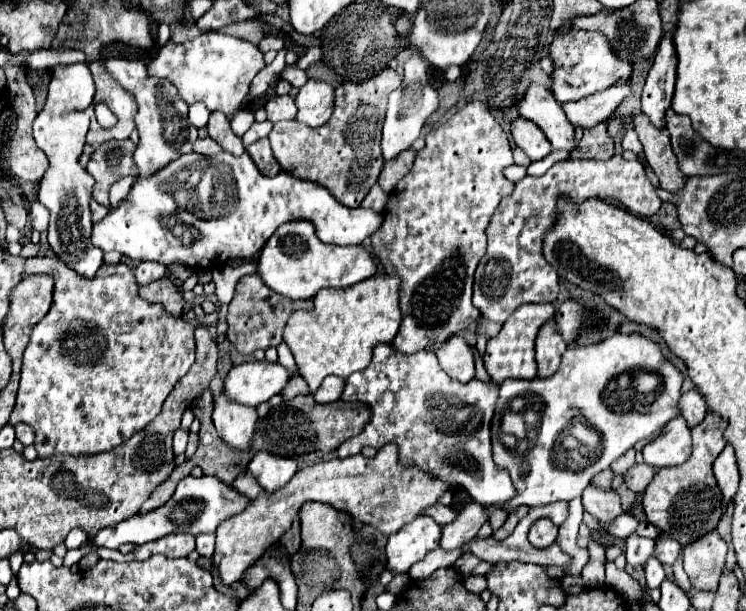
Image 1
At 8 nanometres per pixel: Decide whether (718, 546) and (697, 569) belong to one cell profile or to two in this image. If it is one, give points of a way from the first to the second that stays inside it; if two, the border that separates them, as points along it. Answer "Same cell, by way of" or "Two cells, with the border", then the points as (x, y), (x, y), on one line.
Same cell, by way of (709, 559)

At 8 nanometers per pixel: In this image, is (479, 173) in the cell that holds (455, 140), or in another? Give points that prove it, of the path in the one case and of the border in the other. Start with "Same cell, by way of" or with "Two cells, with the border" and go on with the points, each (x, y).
Same cell, by way of (465, 158)

